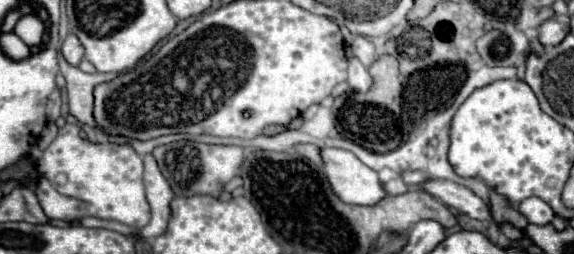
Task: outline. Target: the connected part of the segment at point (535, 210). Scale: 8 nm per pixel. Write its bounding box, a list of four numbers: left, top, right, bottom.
[518,196,554,226]

